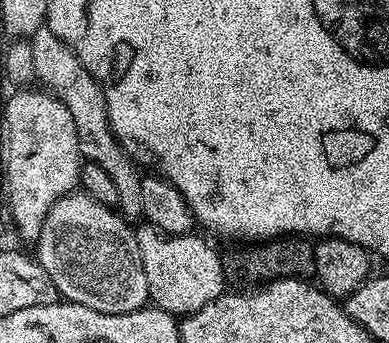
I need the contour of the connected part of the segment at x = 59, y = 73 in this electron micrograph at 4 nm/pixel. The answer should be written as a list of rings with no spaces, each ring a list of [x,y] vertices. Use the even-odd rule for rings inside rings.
[[[47,26],[35,30],[35,34],[28,37],[31,46],[31,58],[35,61],[35,77],[38,81],[42,80],[44,87],[52,92],[54,96],[59,97],[63,106],[71,110],[71,119],[75,122],[75,130],[79,138],[79,150],[81,151],[82,161],[90,164],[103,166],[107,174],[111,174],[112,181],[115,182],[116,189],[119,190],[119,202],[117,208],[126,220],[133,222],[141,216],[141,207],[143,206],[143,186],[141,185],[142,169],[129,157],[123,150],[123,146],[116,140],[111,131],[111,122],[107,118],[107,106],[105,105],[105,95],[99,86],[99,82],[87,70],[83,62],[70,50],[65,43],[60,40]]]

